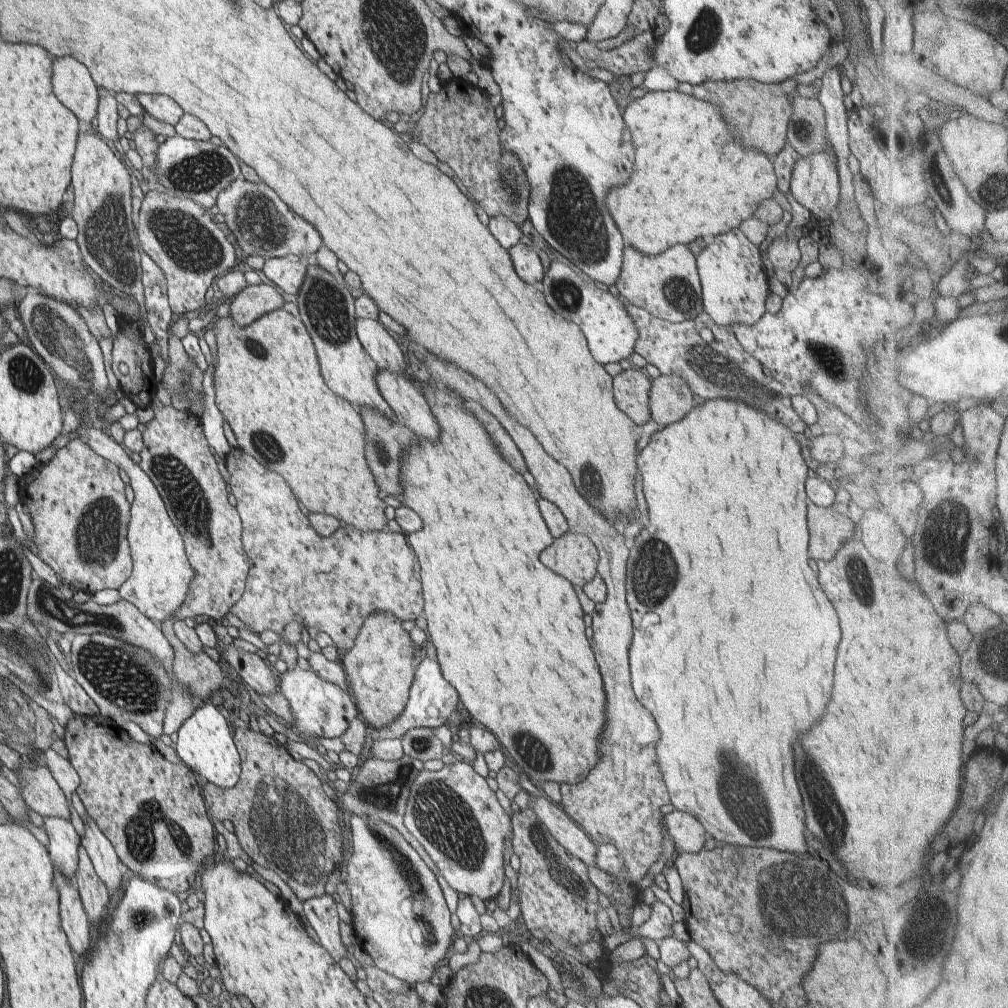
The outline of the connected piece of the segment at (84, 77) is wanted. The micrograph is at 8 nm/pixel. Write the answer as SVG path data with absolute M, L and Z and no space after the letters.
M72 56L53 58L52 90L81 125L90 127L96 118L100 94L84 64Z

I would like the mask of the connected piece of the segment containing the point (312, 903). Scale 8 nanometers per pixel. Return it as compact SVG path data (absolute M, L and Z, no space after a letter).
M325 893L323 896L311 897L303 905L306 919L316 932L319 944L334 961L340 962L348 949L342 943L340 918L334 898Z

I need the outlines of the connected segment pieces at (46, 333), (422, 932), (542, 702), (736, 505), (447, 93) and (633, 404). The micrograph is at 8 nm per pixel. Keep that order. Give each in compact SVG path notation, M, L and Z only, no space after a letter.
M29 291L27 296L24 296L22 301L18 303L18 313L37 354L40 354L40 357L44 358L44 362L48 362L49 366L52 366L52 369L60 378L60 382L71 386L75 392L85 391L79 367L86 359L86 364L92 368L95 376L94 387L87 389L87 391L96 394L99 403L104 403L110 396L104 356L97 339L92 336L86 322L77 310L70 304L60 302L56 298Z
M349 813L350 832L352 832L352 838L350 839L352 846L352 854L348 860L348 878L346 879L346 885L350 890L351 896L351 914L352 914L352 928L354 928L354 934L356 934L356 943L361 946L364 952L372 958L374 965L380 968L384 973L397 977L399 980L414 986L420 982L430 981L434 974L436 974L436 964L442 961L446 956L446 951L452 944L454 937L457 935L451 925L451 913L449 912L448 906L444 899L444 894L438 883L438 878L434 875L434 872L426 866L426 862L420 858L420 854L408 844L404 836L377 817L370 817L367 815L358 816L358 814Z
M419 377L419 385L425 396L432 414L439 424L439 437L435 441L418 438L417 445L408 447L401 452L400 486L403 486L399 499L404 507L408 507L420 516L422 530L410 533L407 538L408 545L418 558L421 572L423 611L428 624L428 634L432 644L436 647L438 665L446 682L450 682L457 691L461 710L466 715L468 722L480 724L490 730L501 746L508 750L508 756L518 764L519 771L534 785L541 788L546 781L577 784L583 782L592 768L600 762L600 734L604 732L606 718L604 718L604 704L606 704L606 690L604 680L594 657L592 646L586 637L584 623L585 613L582 611L575 587L562 576L549 570L542 562L538 562L540 554L549 548L554 538L550 535L548 526L540 514L538 501L526 480L504 457L495 445L487 428L476 418L474 413L464 408L464 402L459 394L452 389L440 384L432 378Z
M726 395L706 400L703 404L692 407L692 410L678 422L660 427L651 435L650 442L635 460L637 470L642 475L642 492L648 504L650 518L648 526L644 526L638 534L634 550L629 550L626 572L626 598L632 612L634 628L629 652L631 686L636 699L649 710L658 726L660 741L656 746L656 756L671 804L678 811L690 812L690 815L698 818L708 837L714 837L718 844L742 842L744 846L780 848L784 852L807 850L802 796L794 778L792 742L798 734L806 732L818 720L818 716L824 712L824 706L830 700L836 648L840 644L840 626L836 610L827 594L820 588L816 574L808 564L808 496L804 492L808 466L794 435L784 424L772 420L766 412L756 410L745 402Z
M450 81L445 84L442 83L439 93L430 92L423 117L414 124L416 132L412 132L411 135L416 142L428 146L440 162L448 164L448 167L454 170L456 176L468 189L468 192L474 196L473 200L482 206L490 217L510 216L510 220L520 226L526 218L529 218L529 212L527 211L529 182L520 163L506 149L501 147L499 139L501 130L498 128L495 108L492 107L489 96L477 86L464 82Z
M631 366L613 377L613 396L618 408L637 425L651 420L649 390L652 379L645 370Z

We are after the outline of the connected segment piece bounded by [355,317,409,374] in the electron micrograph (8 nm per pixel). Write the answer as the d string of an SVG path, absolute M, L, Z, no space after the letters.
M357 317L355 329L360 344L380 369L409 373L400 346L378 319Z

